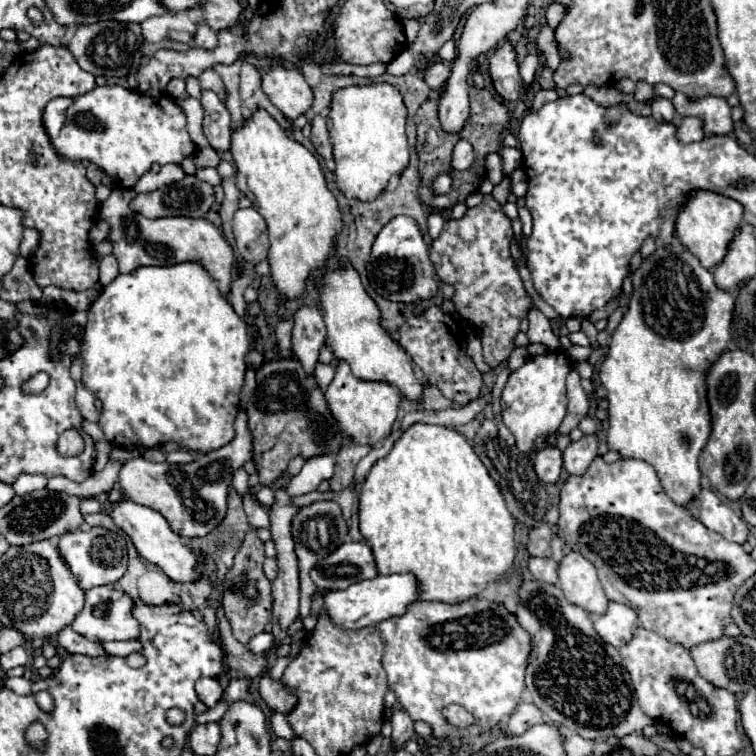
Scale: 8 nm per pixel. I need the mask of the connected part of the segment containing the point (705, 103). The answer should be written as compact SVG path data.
M676 93L672 103L678 115L704 119L706 135L726 135L732 131L732 107L724 97L690 99L684 93Z

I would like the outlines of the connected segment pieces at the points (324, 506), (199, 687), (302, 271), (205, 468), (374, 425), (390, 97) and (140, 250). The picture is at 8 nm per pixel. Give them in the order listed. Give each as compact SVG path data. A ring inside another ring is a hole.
M318 501L308 507L302 507L292 521L292 537L296 543L296 555L300 563L300 617L306 619L310 615L310 599L316 591L316 585L308 577L310 569L324 557L328 557L328 553L334 553L342 543L348 541L348 525L344 529L340 505L336 501Z
M202 677L202 679L196 681L196 693L198 693L200 701L210 709L210 707L214 707L218 703L218 699L224 693L224 689L220 687L218 679L214 679L214 677Z
M256 109L242 121L242 127L232 131L230 153L236 163L238 189L268 223L272 243L268 255L270 275L280 293L286 297L300 297L306 277L326 263L342 229L340 209L326 187L322 167L304 145L290 139L288 131L264 109Z
M244 411L236 415L236 437L190 465L172 465L172 463L152 463L144 457L134 457L124 463L120 469L120 489L130 497L134 503L152 507L158 511L172 527L174 533L194 539L204 537L226 515L226 499L228 499L228 485L232 483L232 475L238 467L252 459L252 435L248 429L248 417Z
M336 361L336 375L326 389L326 401L336 417L342 431L360 445L374 445L376 441L390 435L390 429L396 421L400 391L386 381L362 381L354 377L346 361Z
M370 83L342 87L332 95L328 113L328 131L334 153L334 175L346 197L372 201L388 185L394 173L408 165L406 141L406 107L400 91L390 83Z
M112 189L112 195L100 205L100 217L106 219L112 225L110 231L110 241L114 245L114 255L120 263L120 273L130 273L142 265L178 265L184 261L194 261L200 263L220 285L220 293L226 297L230 291L232 283L232 273L234 273L234 251L226 243L222 231L214 227L208 219L192 219L192 217L164 217L164 219L148 219L140 213L130 211L128 203L132 201L132 191L130 189Z

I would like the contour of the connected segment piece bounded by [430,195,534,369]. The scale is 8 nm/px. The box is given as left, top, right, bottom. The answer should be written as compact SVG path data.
M484 195L482 203L468 207L462 219L446 221L440 237L430 245L430 261L440 281L456 289L452 303L476 327L482 339L484 361L492 369L502 365L516 349L514 337L520 331L520 321L534 307L510 257L512 235L512 223L504 215L502 205L492 195Z

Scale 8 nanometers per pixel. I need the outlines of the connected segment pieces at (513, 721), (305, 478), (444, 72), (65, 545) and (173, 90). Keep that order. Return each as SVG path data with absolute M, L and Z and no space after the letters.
M520 703L514 715L504 723L504 729L508 731L508 735L522 735L536 723L546 723L546 715L532 703Z
M332 455L312 457L304 463L302 471L288 481L286 489L290 495L304 495L304 493L316 491L320 481L330 479L332 475L334 475L334 457Z
M436 61L432 63L426 71L424 71L424 81L428 83L428 87L436 93L442 93L444 91L444 85L450 77L450 67L446 67L442 61Z
M92 527L88 531L74 531L74 533L66 533L58 539L56 543L60 557L64 557L64 563L68 565L68 569L72 569L72 575L76 577L80 589L88 591L92 587L98 585L108 585L108 583L116 583L124 573L126 573L126 563L128 563L128 553L126 553L126 545L124 545L124 537L102 529L102 527Z
M180 78L172 79L172 81L166 85L166 93L174 99L186 95L185 81L182 81Z

